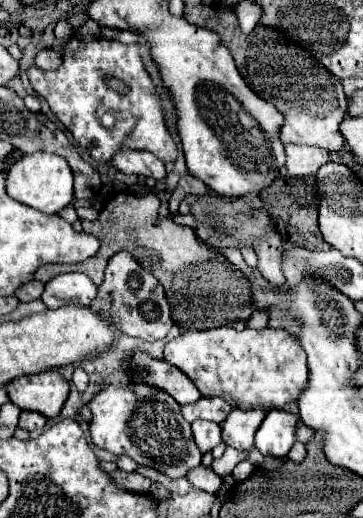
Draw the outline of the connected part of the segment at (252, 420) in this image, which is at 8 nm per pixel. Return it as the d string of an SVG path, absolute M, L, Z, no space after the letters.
M235 407L221 423L223 441L229 447L249 451L253 447L253 435L257 431L257 419L263 419L263 417L265 417L265 411L259 411L259 409L243 411Z

